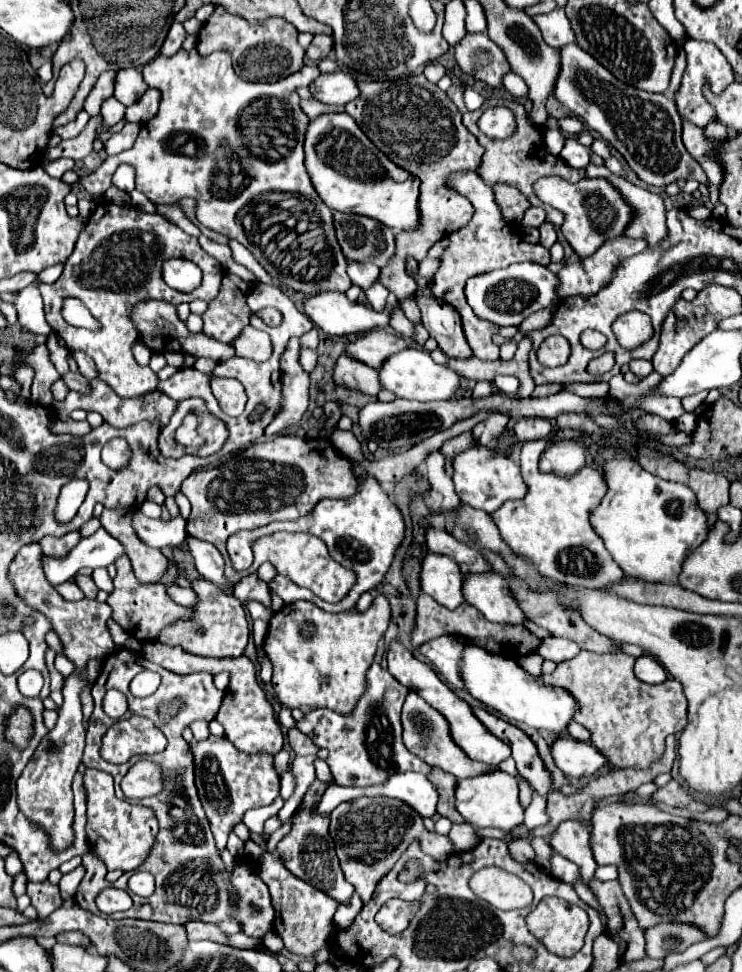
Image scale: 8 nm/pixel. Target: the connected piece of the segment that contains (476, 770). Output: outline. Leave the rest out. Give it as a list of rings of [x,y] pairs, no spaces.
[[[410,690],[406,696],[404,708],[402,708],[402,726],[404,726],[404,744],[414,756],[418,756],[430,766],[436,766],[440,770],[454,774],[456,778],[477,776],[497,768],[497,766],[474,762],[460,748],[456,748],[456,742],[452,742],[452,736],[448,734],[448,720],[438,710],[432,710],[432,706],[428,706],[414,690]]]

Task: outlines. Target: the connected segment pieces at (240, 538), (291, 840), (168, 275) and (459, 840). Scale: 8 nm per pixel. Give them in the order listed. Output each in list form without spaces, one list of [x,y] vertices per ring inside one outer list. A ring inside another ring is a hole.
[[[271,523],[265,526],[265,529],[262,527],[254,530],[243,530],[230,537],[228,546],[232,552],[228,552],[228,554],[230,554],[236,570],[246,570],[252,564],[252,560],[254,560],[252,544],[265,534],[271,534]]]
[[[314,808],[310,810],[302,810],[294,816],[294,826],[292,830],[278,842],[278,852],[288,852],[282,860],[286,864],[288,870],[292,872],[300,872],[298,876],[302,880],[306,880],[308,884],[312,884],[314,888],[322,890],[324,894],[328,894],[330,898],[334,898],[340,904],[350,904],[350,898],[354,894],[352,884],[346,882],[340,864],[338,864],[338,856],[334,850],[334,842],[328,834],[328,824],[330,824],[330,816],[320,816],[314,814]],[[298,852],[298,856],[294,854]]]
[[[168,260],[162,268],[164,282],[180,292],[192,292],[202,282],[202,270],[188,260]]]
[[[468,822],[462,824],[452,824],[452,830],[448,834],[452,838],[452,844],[456,846],[456,852],[464,852],[464,850],[472,850],[480,838],[476,836],[474,828]]]

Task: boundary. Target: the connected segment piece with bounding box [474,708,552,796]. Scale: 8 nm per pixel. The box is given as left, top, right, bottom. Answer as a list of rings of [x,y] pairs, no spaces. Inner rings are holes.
[[[474,708],[474,716],[498,738],[502,738],[504,742],[508,742],[512,746],[512,758],[516,760],[516,768],[518,774],[528,780],[532,784],[532,788],[546,796],[550,792],[552,786],[552,776],[548,772],[548,768],[544,766],[544,760],[538,754],[536,744],[514,724],[496,718],[494,714],[486,712],[484,708]]]

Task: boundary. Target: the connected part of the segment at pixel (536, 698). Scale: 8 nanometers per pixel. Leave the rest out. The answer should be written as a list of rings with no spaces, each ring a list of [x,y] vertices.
[[[468,644],[462,658],[462,680],[476,700],[500,712],[504,718],[528,724],[536,730],[552,732],[556,736],[568,736],[568,724],[574,720],[578,710],[576,698],[560,686],[550,686],[540,678],[530,676],[512,656],[488,654],[486,650]]]

